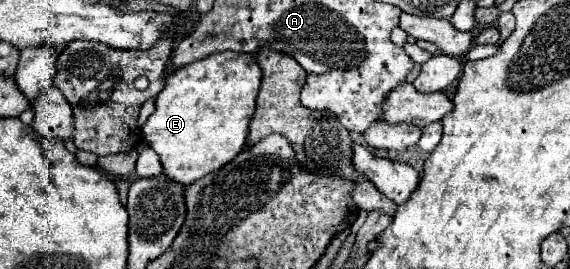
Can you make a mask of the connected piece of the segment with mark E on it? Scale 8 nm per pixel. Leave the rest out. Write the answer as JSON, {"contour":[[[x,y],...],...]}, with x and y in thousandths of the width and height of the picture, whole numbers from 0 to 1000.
{"contour":[[[404,186],[375,193],[305,260],[274,364],[274,409],[249,461],[253,520],[277,565],[288,647],[330,691],[414,587],[432,543],[456,305],[460,260],[449,216]]]}

